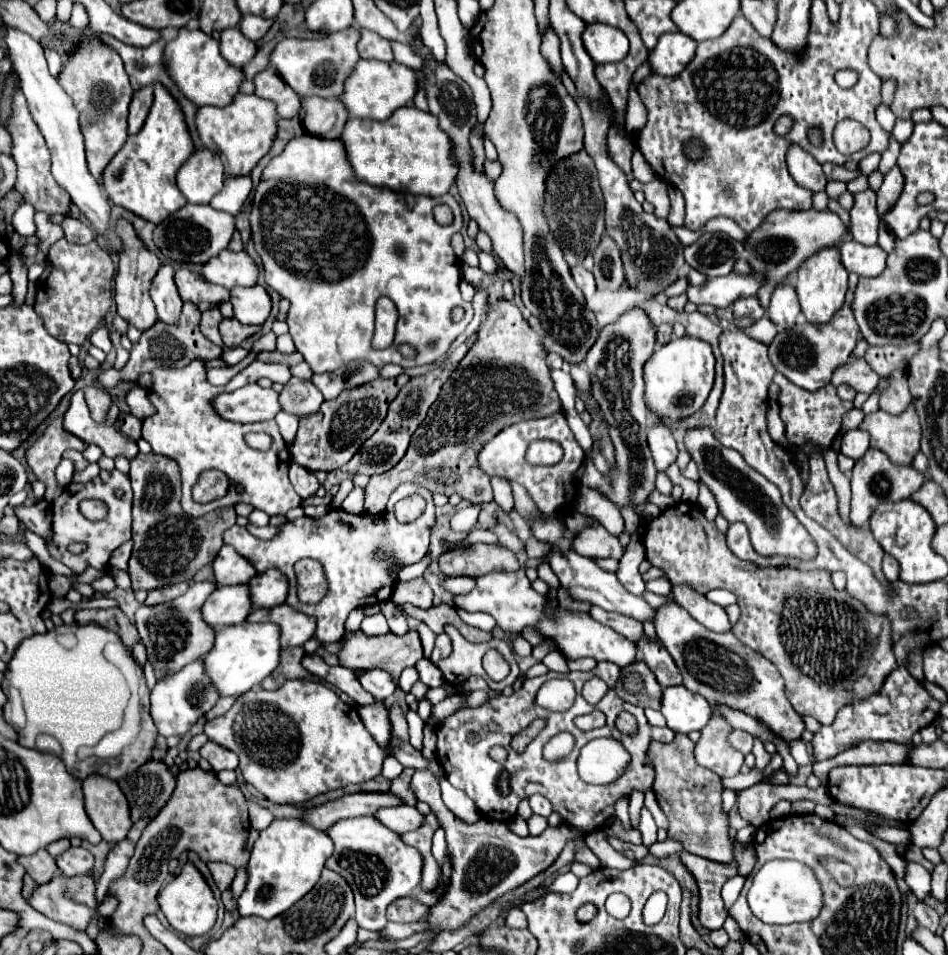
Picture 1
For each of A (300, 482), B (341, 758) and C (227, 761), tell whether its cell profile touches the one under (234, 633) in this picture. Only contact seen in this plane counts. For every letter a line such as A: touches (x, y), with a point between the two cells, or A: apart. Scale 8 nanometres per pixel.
A: apart
B: touches (248, 690)
C: apart

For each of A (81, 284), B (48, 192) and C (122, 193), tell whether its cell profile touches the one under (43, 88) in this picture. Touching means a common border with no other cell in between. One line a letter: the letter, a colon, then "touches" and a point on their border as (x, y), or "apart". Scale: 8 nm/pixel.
A: touches (106, 250)
B: touches (46, 147)
C: touches (102, 188)

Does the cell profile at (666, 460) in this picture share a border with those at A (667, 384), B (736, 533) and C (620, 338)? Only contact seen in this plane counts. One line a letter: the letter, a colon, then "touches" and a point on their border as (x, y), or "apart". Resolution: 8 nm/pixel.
A: touches (661, 419)
B: apart
C: touches (650, 450)

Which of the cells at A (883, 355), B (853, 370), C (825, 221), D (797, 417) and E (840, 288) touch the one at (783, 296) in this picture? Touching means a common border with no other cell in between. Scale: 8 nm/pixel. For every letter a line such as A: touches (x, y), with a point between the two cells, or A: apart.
A: apart
B: apart
C: touches (772, 294)
D: apart
E: touches (797, 296)

